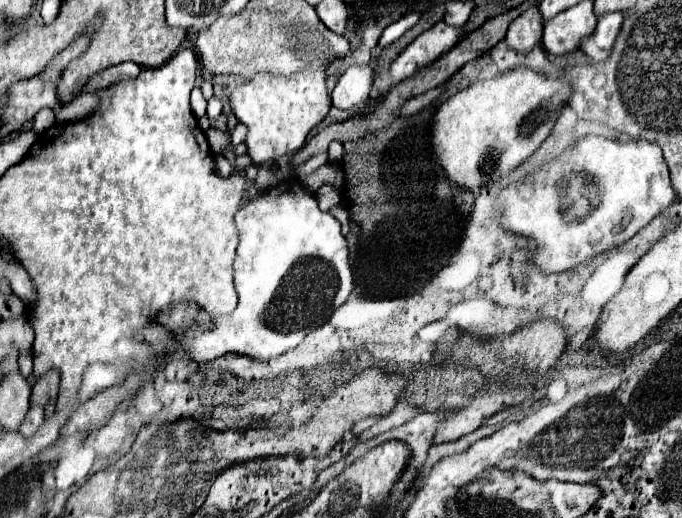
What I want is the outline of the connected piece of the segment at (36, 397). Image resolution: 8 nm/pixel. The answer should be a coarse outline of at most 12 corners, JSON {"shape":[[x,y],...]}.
{"shape":[[48,370],[32,388],[32,404],[56,398],[60,372]]}

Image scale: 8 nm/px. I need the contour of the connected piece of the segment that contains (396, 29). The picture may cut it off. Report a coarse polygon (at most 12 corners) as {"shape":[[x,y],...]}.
{"shape":[[410,12],[382,32],[378,48],[394,44],[418,22]]}

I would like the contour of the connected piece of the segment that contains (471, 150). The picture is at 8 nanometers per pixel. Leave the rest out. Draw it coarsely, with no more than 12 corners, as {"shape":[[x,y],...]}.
{"shape":[[516,66],[438,108],[434,154],[458,186],[540,148],[570,80]]}

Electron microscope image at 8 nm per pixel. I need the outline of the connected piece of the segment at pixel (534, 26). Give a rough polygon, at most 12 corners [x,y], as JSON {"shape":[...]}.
{"shape":[[538,4],[518,16],[506,44],[530,52],[542,38]]}

